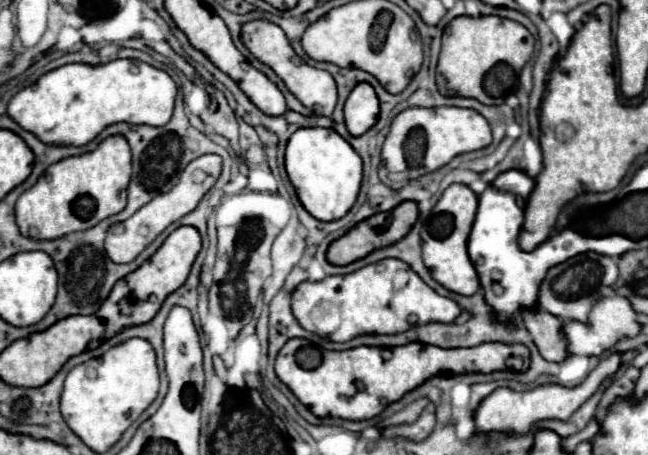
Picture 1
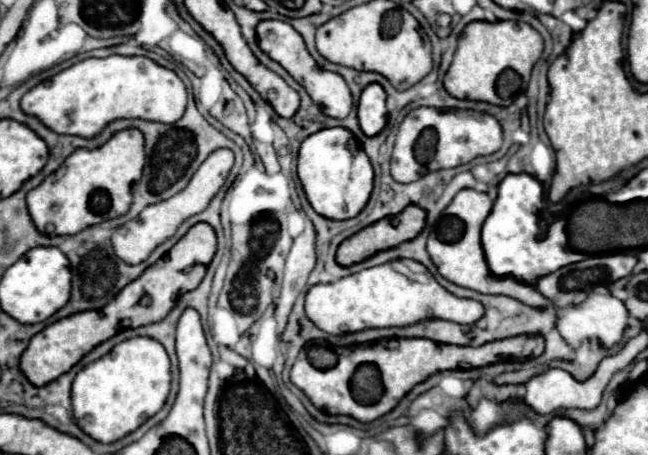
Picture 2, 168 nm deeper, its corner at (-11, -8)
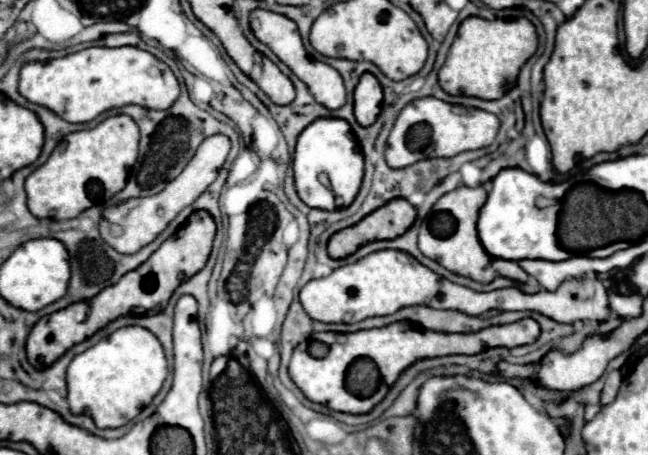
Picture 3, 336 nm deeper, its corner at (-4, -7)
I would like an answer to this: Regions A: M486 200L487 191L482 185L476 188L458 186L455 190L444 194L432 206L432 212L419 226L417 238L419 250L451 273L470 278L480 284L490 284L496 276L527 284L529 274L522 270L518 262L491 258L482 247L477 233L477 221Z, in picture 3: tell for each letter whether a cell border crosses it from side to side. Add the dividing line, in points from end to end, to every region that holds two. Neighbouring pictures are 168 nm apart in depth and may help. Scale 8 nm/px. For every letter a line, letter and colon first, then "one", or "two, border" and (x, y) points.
A: one

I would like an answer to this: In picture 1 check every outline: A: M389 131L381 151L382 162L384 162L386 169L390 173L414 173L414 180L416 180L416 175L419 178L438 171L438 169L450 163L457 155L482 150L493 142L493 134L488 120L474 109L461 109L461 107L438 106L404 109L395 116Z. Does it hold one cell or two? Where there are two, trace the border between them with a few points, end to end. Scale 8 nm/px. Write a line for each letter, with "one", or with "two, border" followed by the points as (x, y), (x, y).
A: one

